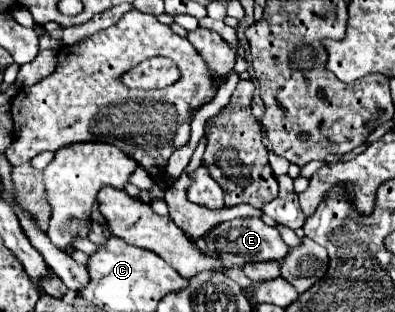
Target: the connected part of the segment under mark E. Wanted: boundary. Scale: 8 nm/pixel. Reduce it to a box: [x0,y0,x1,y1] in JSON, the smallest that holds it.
[204,217,290,267]

